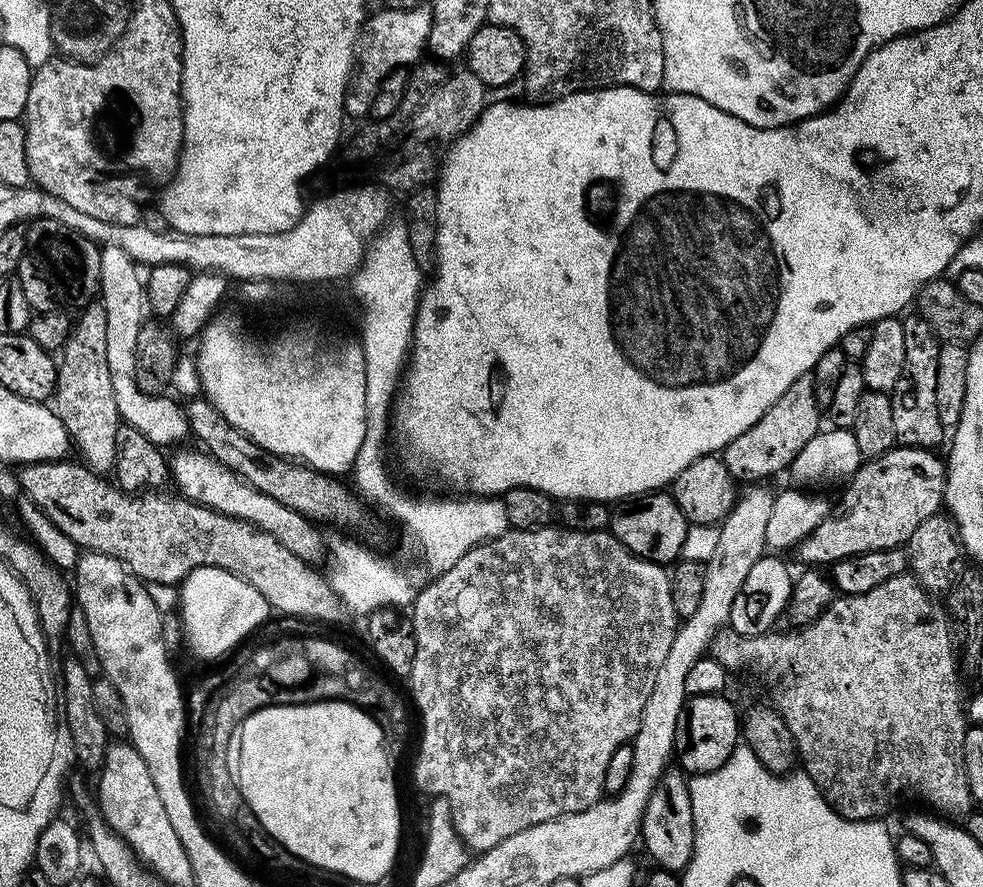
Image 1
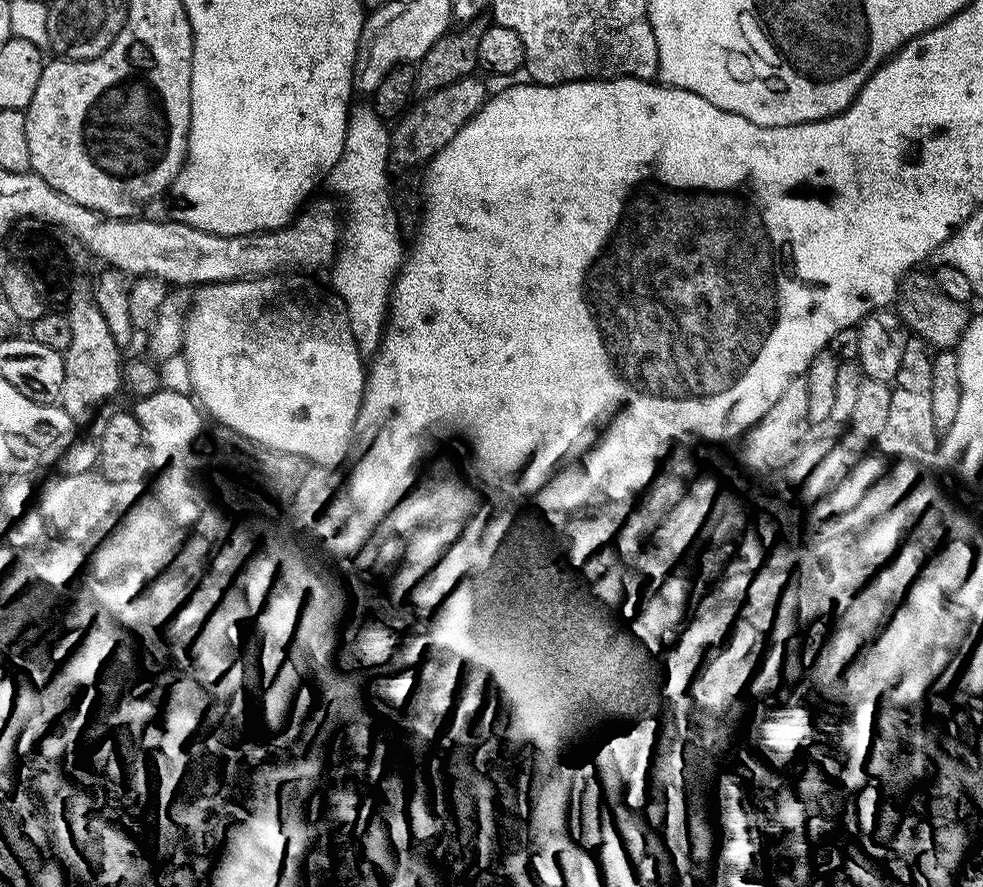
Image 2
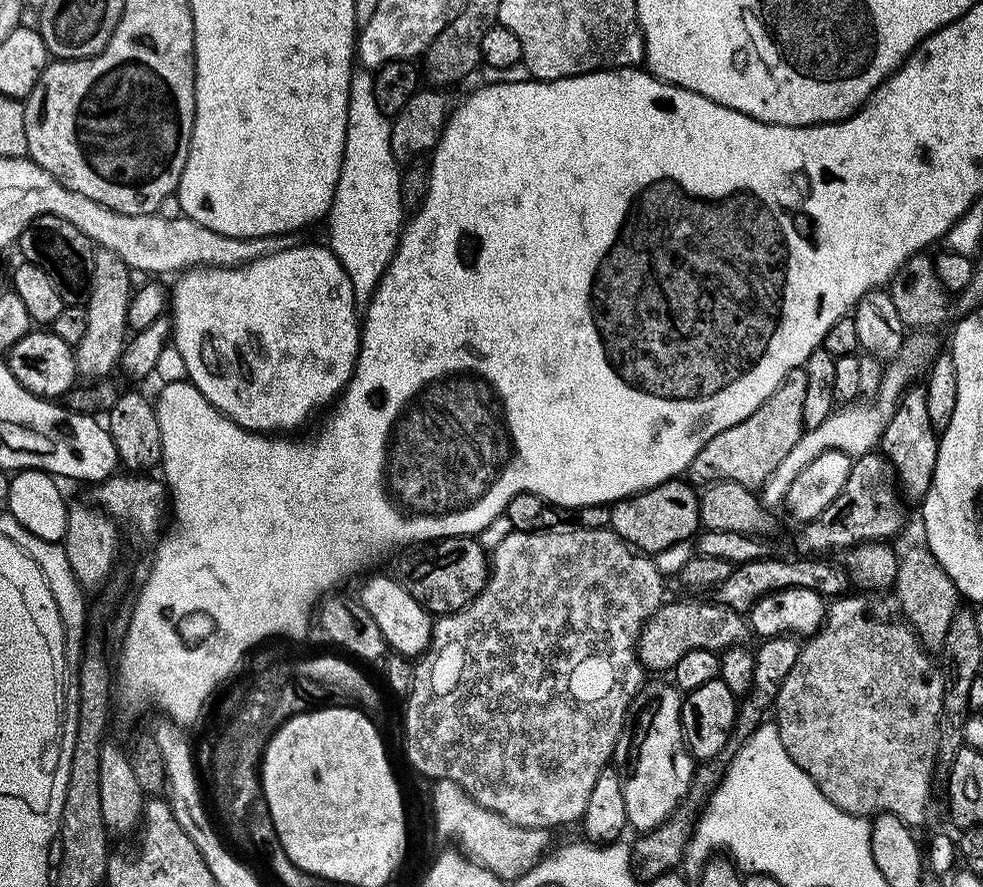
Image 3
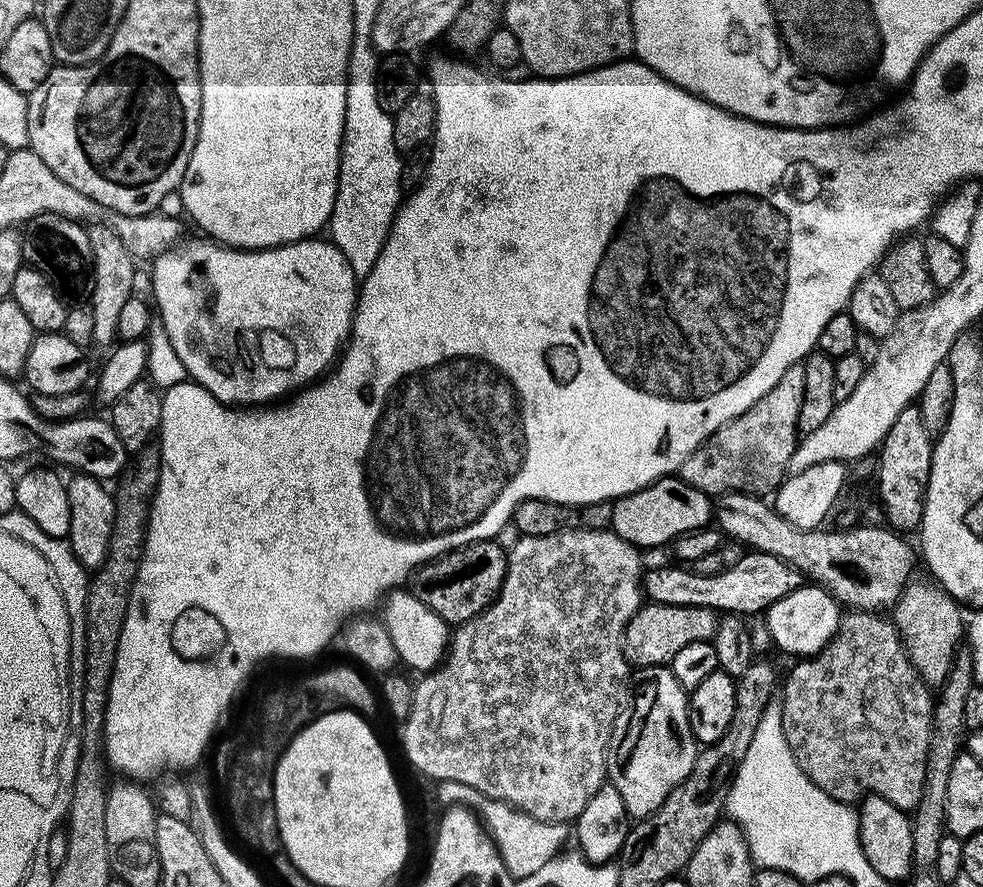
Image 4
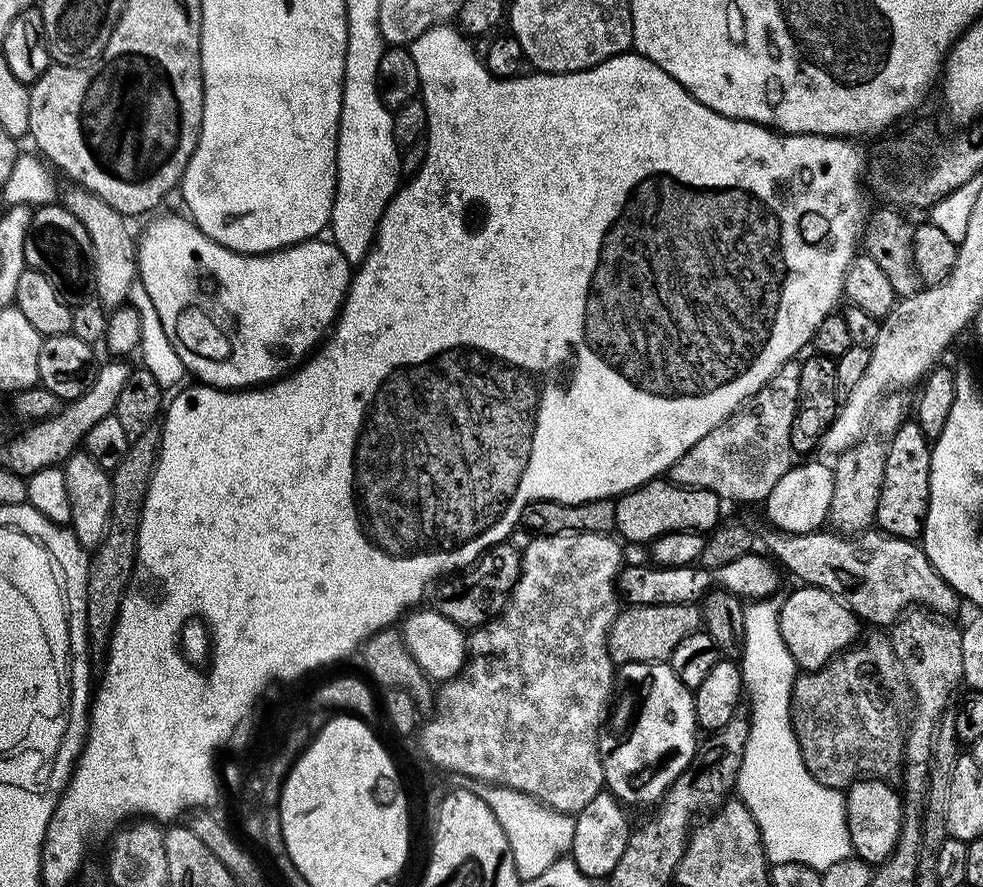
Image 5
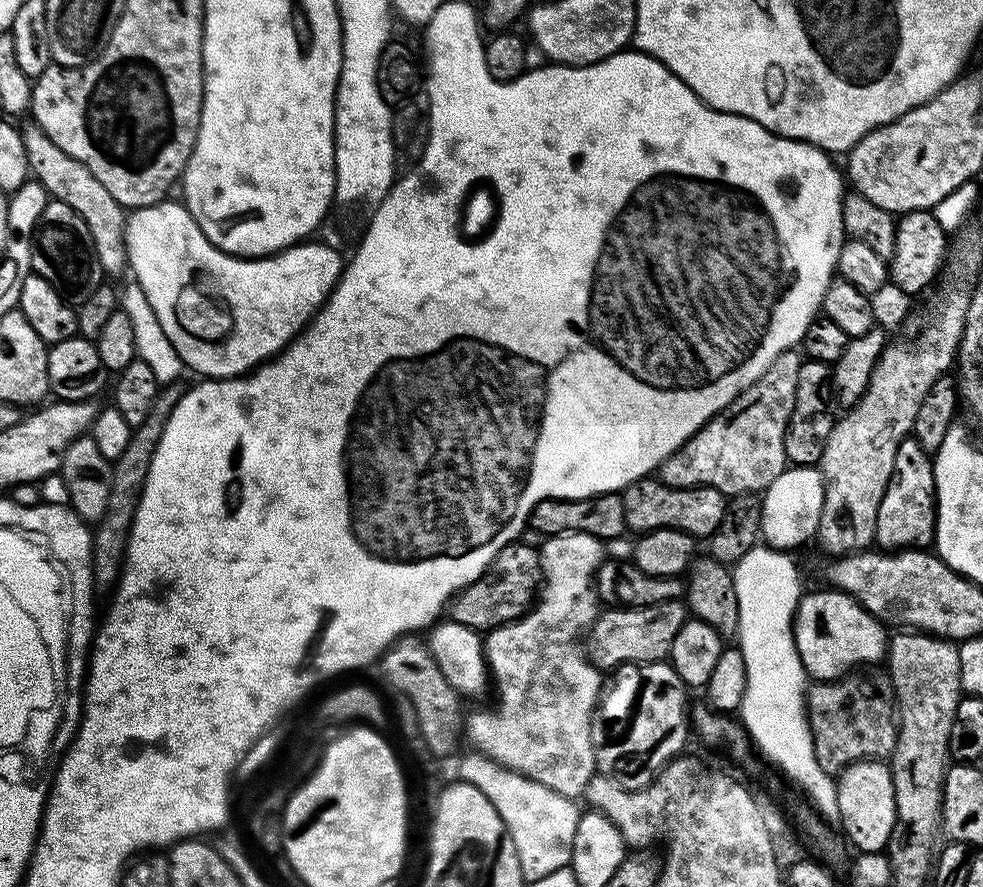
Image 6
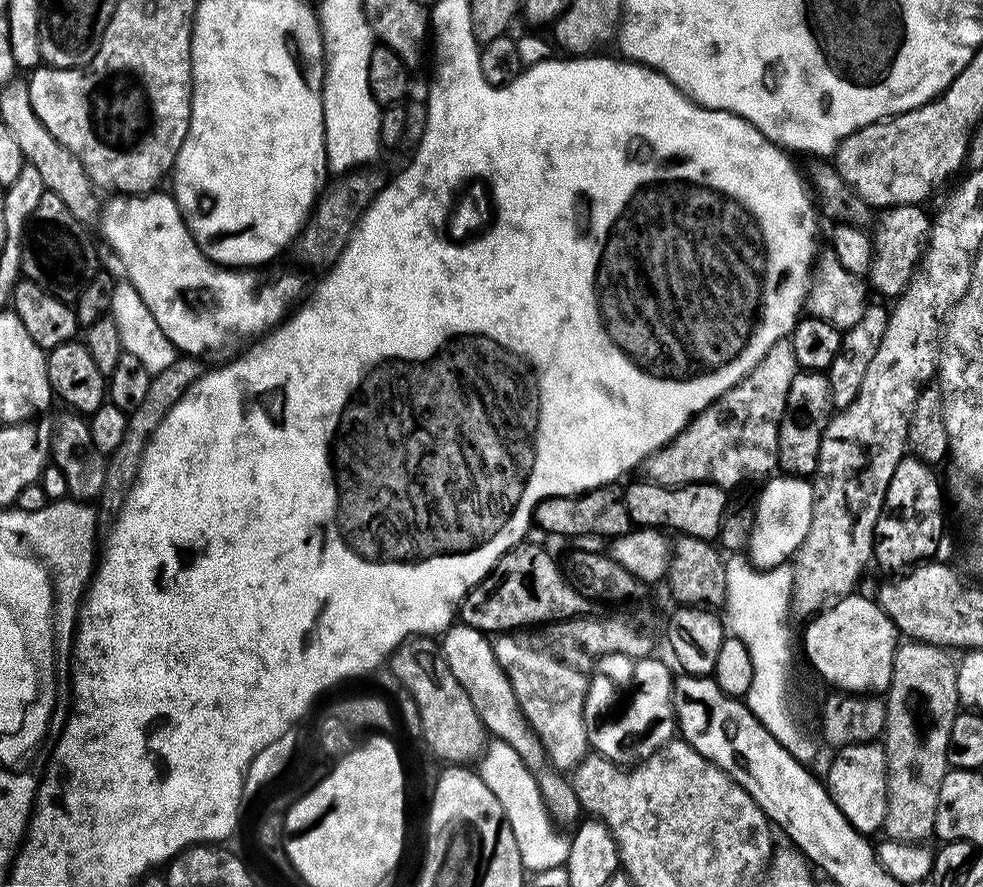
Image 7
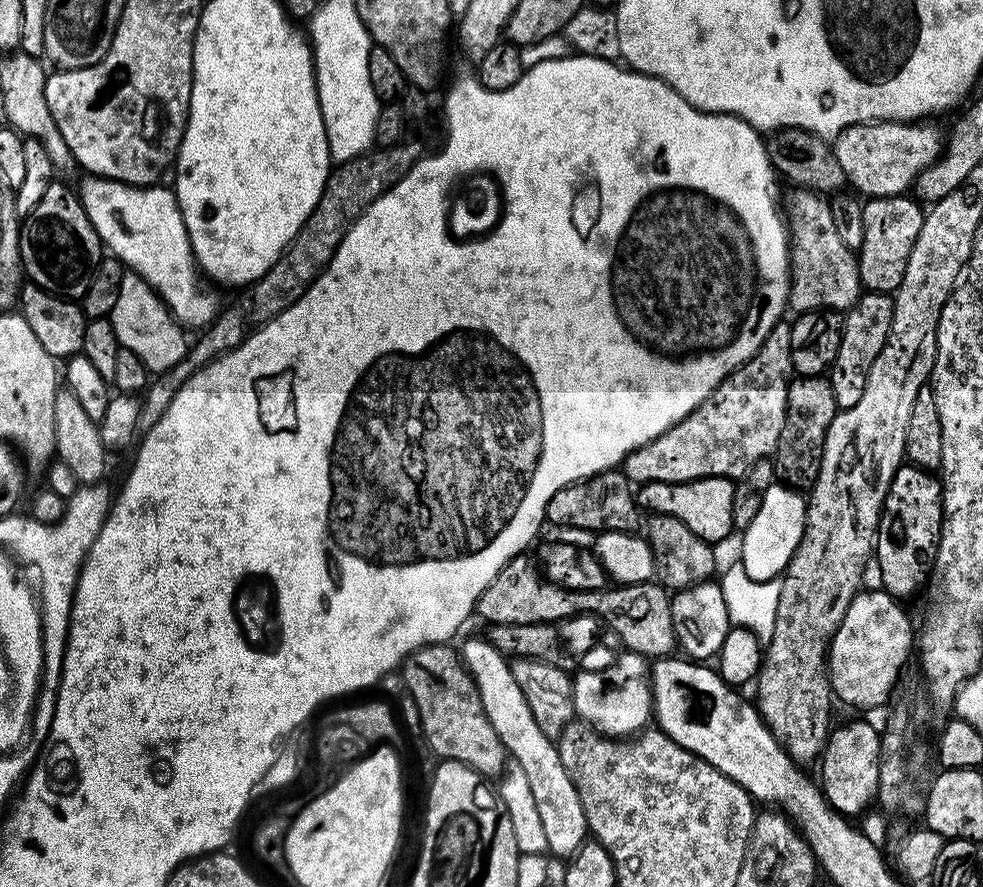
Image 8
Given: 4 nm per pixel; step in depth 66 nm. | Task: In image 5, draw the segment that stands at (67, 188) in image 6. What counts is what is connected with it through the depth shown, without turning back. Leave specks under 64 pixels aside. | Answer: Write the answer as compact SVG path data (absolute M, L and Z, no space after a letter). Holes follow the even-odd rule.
M72 186L62 203L86 226L94 250L94 294L107 308L116 307L127 301L130 288L138 279L136 267L137 237L128 229L129 221L114 206L110 206L92 192L79 186Z

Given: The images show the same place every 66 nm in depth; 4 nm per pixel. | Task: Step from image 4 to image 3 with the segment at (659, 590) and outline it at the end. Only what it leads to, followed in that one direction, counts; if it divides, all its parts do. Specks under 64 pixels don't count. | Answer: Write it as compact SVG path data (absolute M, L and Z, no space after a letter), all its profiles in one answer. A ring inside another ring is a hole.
M761 558L759 560L751 560L745 564L733 567L732 573L725 581L719 584L715 589L715 599L721 604L725 604L728 608L733 608L735 612L744 614L751 609L756 601L768 595L770 592L781 592L786 588L805 588L806 590L814 590L819 596L825 598L839 598L849 591L850 581L839 567L836 568L830 564L826 558L796 558L800 560L768 560L769 558Z

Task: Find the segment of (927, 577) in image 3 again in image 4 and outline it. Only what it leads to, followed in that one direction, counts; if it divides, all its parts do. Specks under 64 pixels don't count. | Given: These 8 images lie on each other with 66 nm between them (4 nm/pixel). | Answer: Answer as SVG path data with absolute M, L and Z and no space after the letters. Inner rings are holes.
M909 579L902 594L890 609L890 619L904 643L908 661L916 668L920 679L929 686L943 684L958 649L966 636L966 620L960 617L961 605L950 593L931 579Z

